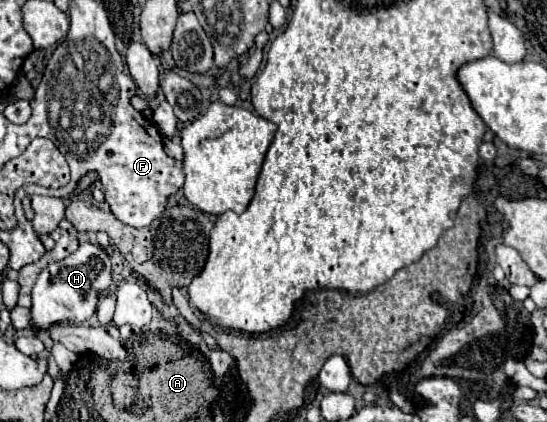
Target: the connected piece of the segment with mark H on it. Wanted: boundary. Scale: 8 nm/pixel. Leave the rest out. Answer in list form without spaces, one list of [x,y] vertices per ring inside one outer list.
[[[82,243],[80,249],[62,261],[50,263],[36,279],[32,289],[32,317],[40,329],[54,323],[82,323],[90,319],[98,305],[98,295],[112,283],[112,265],[108,253],[92,243]]]

